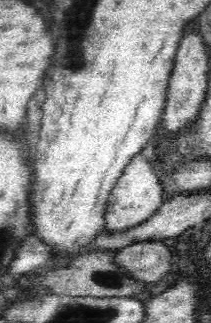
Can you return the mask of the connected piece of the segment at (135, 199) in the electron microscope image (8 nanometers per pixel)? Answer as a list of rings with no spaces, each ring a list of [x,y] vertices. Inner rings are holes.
[[[141,153],[132,157],[132,160],[123,169],[123,173],[118,177],[114,188],[110,191],[105,214],[106,232],[125,231],[147,221],[166,201],[163,199],[161,183],[158,179],[160,173],[154,171],[154,168],[152,162]]]

